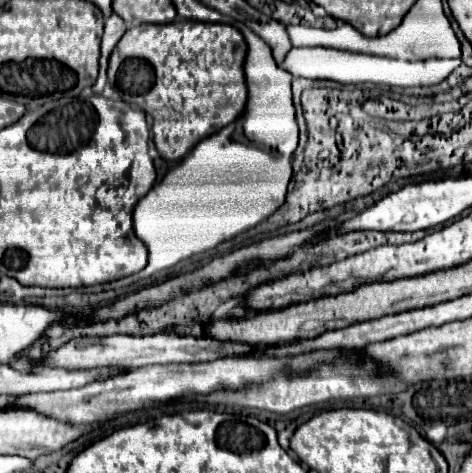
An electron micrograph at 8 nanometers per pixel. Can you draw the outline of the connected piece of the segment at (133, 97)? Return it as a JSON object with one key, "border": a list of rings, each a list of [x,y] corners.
{"border":[[[176,18],[168,24],[140,24],[126,30],[110,54],[108,84],[116,96],[152,116],[152,140],[166,162],[182,160],[202,138],[228,126],[242,110],[248,98],[244,80],[246,42],[230,24],[196,22]]]}

